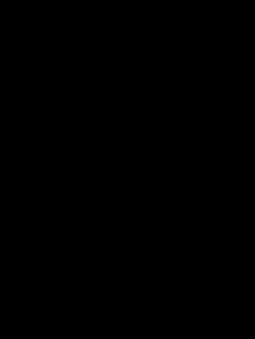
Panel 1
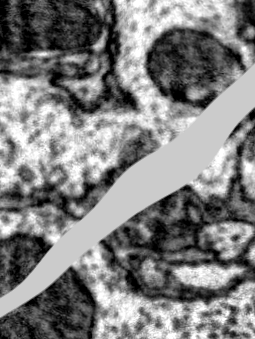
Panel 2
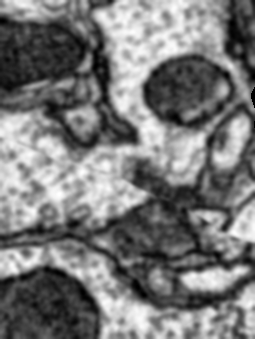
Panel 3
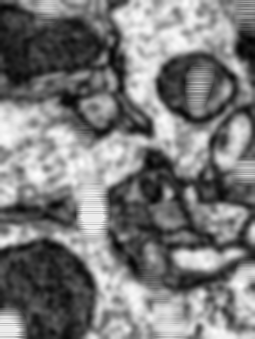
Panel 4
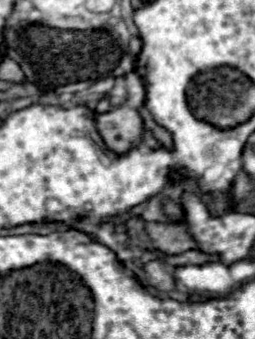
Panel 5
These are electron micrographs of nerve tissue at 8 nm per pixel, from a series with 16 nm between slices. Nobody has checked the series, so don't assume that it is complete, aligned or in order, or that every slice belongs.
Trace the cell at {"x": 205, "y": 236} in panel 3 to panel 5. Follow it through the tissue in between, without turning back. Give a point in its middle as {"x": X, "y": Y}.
{"x": 231, "y": 236}

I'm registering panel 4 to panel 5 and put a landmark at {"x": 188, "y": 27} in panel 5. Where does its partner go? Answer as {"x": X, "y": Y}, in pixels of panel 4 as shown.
{"x": 161, "y": 18}

